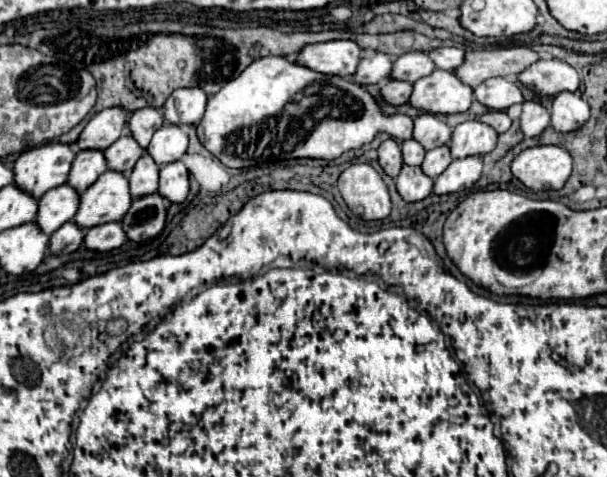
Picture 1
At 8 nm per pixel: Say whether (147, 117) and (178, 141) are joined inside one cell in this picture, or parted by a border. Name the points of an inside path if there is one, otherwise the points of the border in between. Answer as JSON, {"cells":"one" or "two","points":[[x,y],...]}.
{"cells":"two","points":[[146,149],[148,147],[148,144],[151,142],[152,136],[156,133],[156,130],[159,130],[163,126],[163,123]]}

